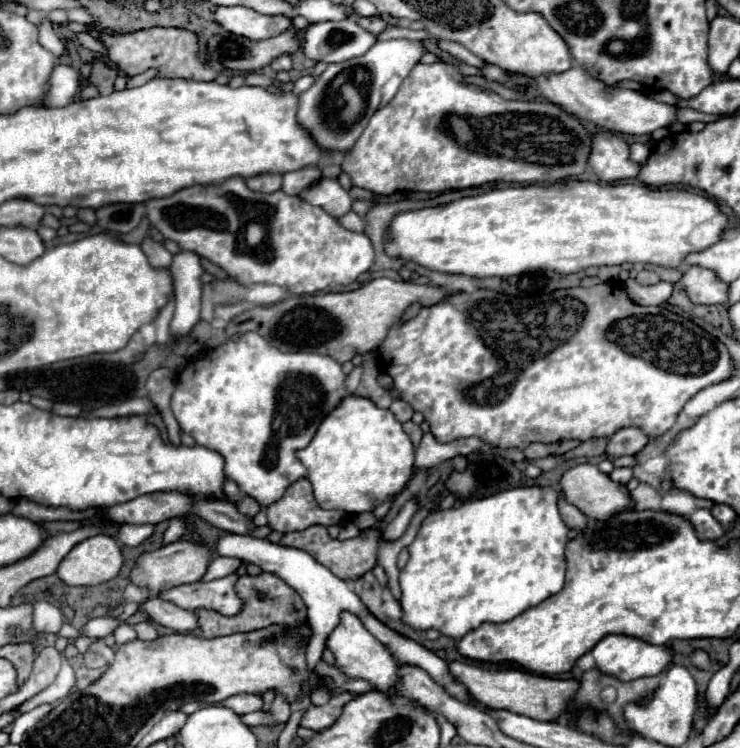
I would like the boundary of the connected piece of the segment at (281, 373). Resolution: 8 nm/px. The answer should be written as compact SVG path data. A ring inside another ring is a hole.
M256 332L238 334L236 340L228 340L204 354L218 356L202 356L180 372L170 410L182 432L190 434L198 446L214 450L224 458L224 474L234 480L246 496L254 498L260 506L270 506L284 496L288 486L306 478L306 468L296 458L296 452L310 444L328 412L338 408L348 396L342 364L332 356L316 352L282 352Z

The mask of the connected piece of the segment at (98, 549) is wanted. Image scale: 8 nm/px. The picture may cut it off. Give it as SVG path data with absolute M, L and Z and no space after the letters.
M96 534L76 544L58 566L58 576L68 586L96 586L112 580L122 568L116 538Z

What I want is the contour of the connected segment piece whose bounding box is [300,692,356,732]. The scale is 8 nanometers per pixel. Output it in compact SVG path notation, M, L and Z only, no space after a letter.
M350 692L334 694L328 704L324 704L324 706L310 706L308 712L304 712L300 724L306 726L306 728L312 728L312 730L316 730L316 732L322 732L322 730L330 728L330 726L340 718L342 708L344 708L350 700L354 700L354 698L356 698L356 694L350 694Z

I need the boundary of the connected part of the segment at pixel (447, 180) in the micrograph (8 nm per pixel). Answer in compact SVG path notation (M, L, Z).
M416 64L412 72L404 78L400 84L396 96L384 106L384 112L376 112L368 126L364 128L360 140L348 150L348 154L342 160L342 170L350 176L352 184L358 188L366 188L376 194L394 194L394 192L446 192L446 190L464 190L472 186L480 186L486 182L518 182L518 184L532 184L532 182L556 182L566 176L578 176L584 172L590 152L590 132L568 112L564 112L556 104L532 104L532 102L520 102L520 100L504 100L502 96L486 90L476 90L470 84L466 84L464 76L458 72L452 64Z

